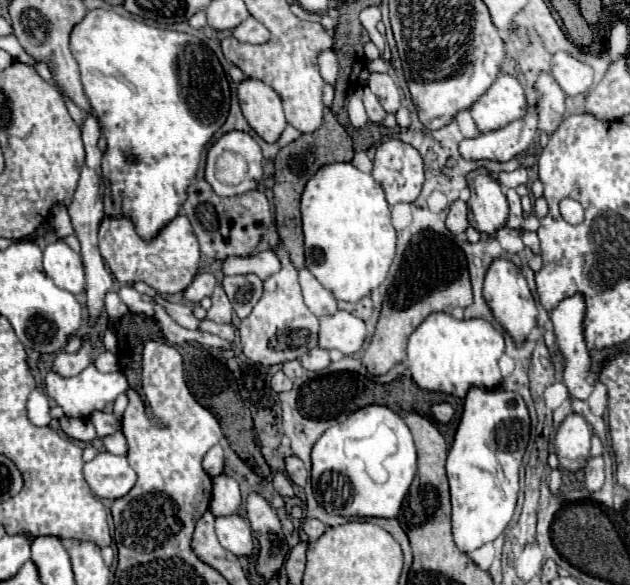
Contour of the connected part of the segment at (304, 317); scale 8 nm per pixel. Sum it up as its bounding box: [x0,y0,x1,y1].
[240,244,318,366]

